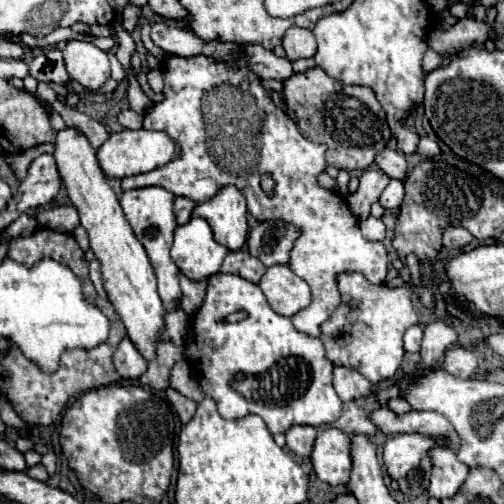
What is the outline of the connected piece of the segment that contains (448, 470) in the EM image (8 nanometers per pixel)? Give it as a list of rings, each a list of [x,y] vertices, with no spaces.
[[[432,449],[432,479],[428,493],[434,499],[450,499],[454,497],[468,477],[468,467],[458,461],[452,449]]]

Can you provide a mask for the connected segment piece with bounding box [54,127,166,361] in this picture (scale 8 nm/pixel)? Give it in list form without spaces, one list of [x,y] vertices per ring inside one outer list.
[[[64,127],[62,131],[58,131],[54,143],[54,159],[68,197],[80,213],[80,225],[84,225],[84,229],[88,231],[90,249],[102,263],[102,279],[108,299],[120,315],[132,343],[150,361],[156,355],[156,345],[162,341],[166,311],[156,291],[156,273],[150,265],[146,249],[136,239],[130,223],[126,221],[118,197],[96,165],[96,151],[82,131],[74,127]]]

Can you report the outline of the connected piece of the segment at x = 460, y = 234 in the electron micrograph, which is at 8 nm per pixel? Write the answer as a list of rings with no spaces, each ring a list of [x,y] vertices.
[[[448,227],[446,231],[444,231],[444,247],[448,247],[448,249],[462,249],[462,247],[466,247],[468,243],[472,243],[472,233],[468,231],[468,229],[464,229],[464,227]]]

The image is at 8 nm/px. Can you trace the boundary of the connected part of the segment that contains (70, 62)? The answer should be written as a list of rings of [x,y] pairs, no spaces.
[[[68,41],[64,47],[64,61],[70,77],[92,91],[102,87],[110,77],[108,55],[88,41]]]

